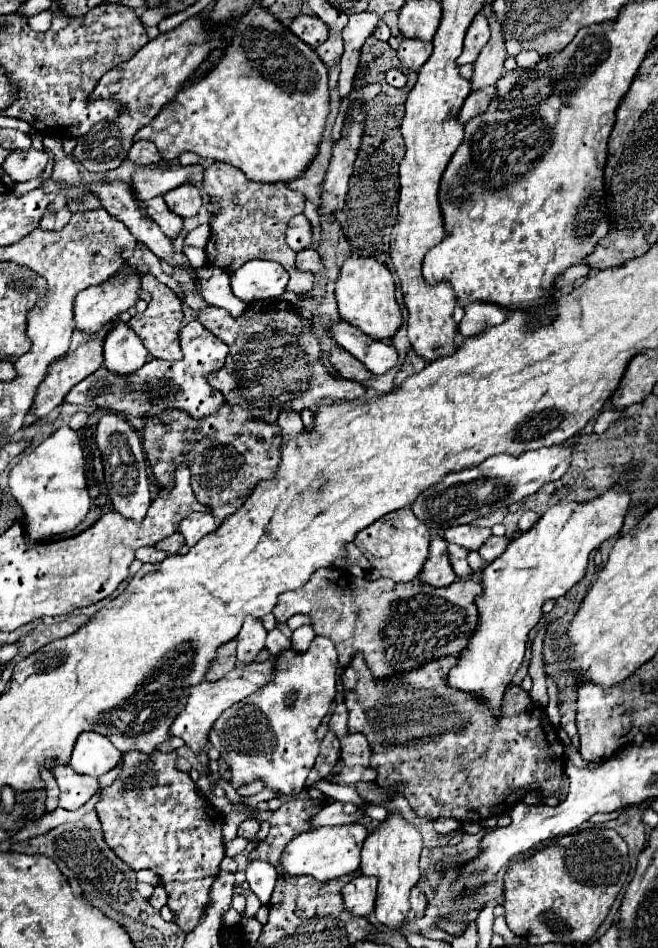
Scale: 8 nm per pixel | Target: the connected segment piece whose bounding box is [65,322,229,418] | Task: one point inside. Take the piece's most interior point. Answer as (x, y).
(159, 384)

